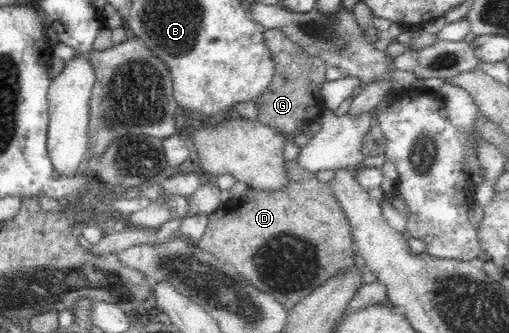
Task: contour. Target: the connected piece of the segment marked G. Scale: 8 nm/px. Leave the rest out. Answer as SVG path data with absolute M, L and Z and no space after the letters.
M269 29L263 36L266 37L267 48L273 56L275 67L272 83L267 87L267 91L253 100L259 106L257 120L283 135L295 135L295 131L304 123L303 121L313 121L325 108L320 91L321 86L327 82L325 79L327 63L319 59L312 60L305 51L277 29Z

